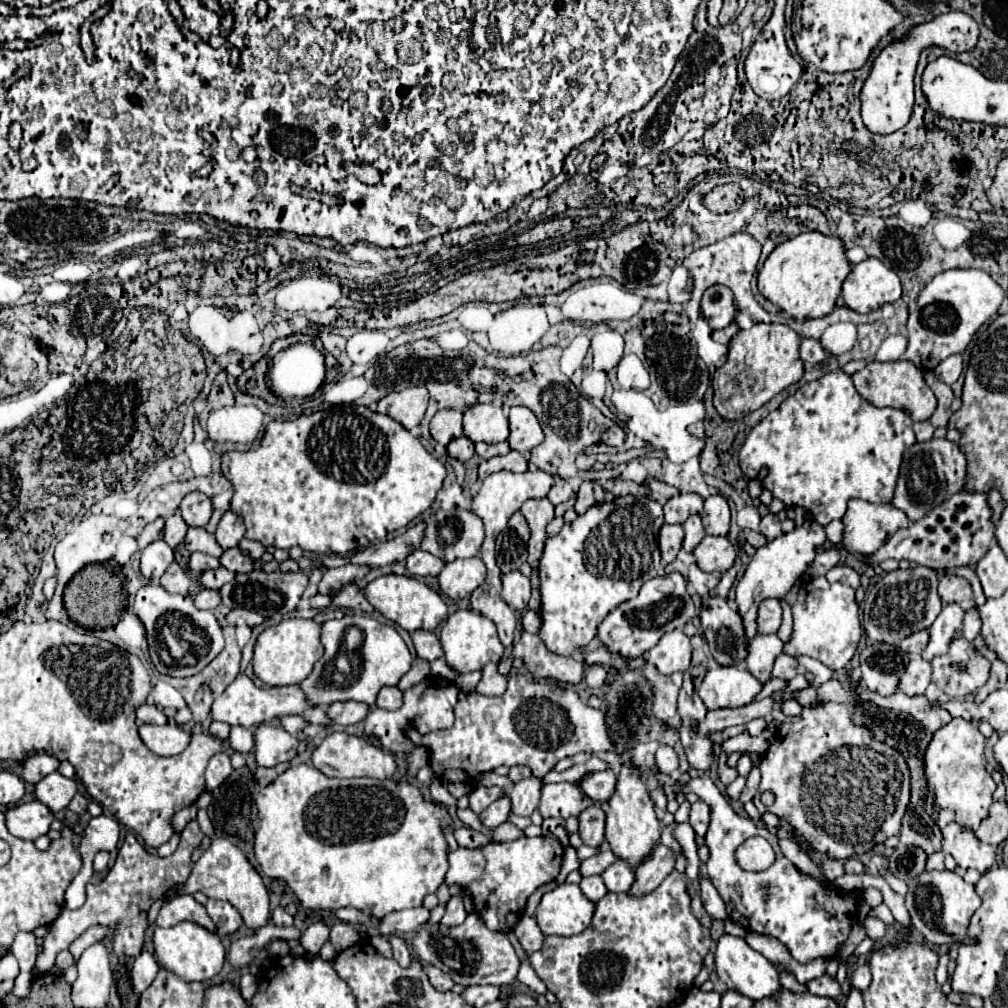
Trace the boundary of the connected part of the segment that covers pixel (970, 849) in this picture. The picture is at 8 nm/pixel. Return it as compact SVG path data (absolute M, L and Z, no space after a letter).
M950 822L948 826L942 828L942 834L944 834L942 850L952 854L958 866L986 872L996 864L996 848L980 842L974 830L958 822Z

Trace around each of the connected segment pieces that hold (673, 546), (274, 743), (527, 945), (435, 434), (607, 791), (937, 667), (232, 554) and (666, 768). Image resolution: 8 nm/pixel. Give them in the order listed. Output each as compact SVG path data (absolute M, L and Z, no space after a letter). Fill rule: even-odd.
M664 524L660 528L658 546L660 546L660 552L662 552L664 564L676 560L676 554L682 548L682 540L684 540L684 530L682 530L680 524Z
M260 724L254 732L254 756L258 766L276 766L296 758L298 738L292 738L284 728Z
M520 916L520 920L518 920L516 926L512 928L512 932L516 934L518 942L522 944L524 952L526 952L528 956L542 948L544 934L540 932L540 928L538 928L538 924L536 924L536 920L534 920L532 916Z
M440 410L430 420L430 434L442 446L462 436L462 410Z
M606 770L606 772L594 772L588 780L580 782L580 788L588 798L602 804L602 802L608 802L608 798L612 796L616 782L618 782L618 776L612 770Z
M966 638L952 640L944 656L932 660L932 682L952 698L964 698L984 686L990 672L990 662L980 656Z
M230 548L220 556L220 566L224 566L226 570L238 574L238 572L252 572L252 558L248 554L242 554L240 548Z
M660 746L656 750L656 766L662 770L662 772L676 772L678 770L678 756L676 752L670 748L670 746Z

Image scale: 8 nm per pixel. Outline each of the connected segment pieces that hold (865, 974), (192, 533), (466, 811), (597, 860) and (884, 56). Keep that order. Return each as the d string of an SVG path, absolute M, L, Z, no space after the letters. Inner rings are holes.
M856 969L850 978L850 986L864 992L868 986L870 986L872 975L870 969Z
M188 528L184 548L188 552L202 552L202 554L208 554L214 558L218 558L222 554L222 548L218 546L216 538L212 534L208 534L204 528Z
M456 808L456 814L458 814L458 818L460 818L468 828L472 828L472 830L476 830L476 832L484 832L484 830L486 830L486 828L482 826L480 818L478 818L470 808Z
M600 850L598 854L594 854L592 858L580 862L578 872L582 876L590 876L590 874L602 874L610 864L616 862L616 856L612 854L612 850Z
M948 12L948 14L932 18L930 22L914 24L912 30L904 38L890 42L876 56L872 70L860 90L862 120L868 126L868 130L876 134L892 134L910 120L912 106L914 106L914 82L912 80L914 80L920 52L926 46L942 46L950 52L966 52L976 46L978 34L980 30L978 30L978 24L972 20L972 16L964 12Z

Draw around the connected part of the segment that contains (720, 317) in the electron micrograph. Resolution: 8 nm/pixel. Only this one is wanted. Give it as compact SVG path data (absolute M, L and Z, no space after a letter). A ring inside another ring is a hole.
M710 286L700 300L700 312L708 320L710 328L726 328L736 314L732 290L726 286Z

